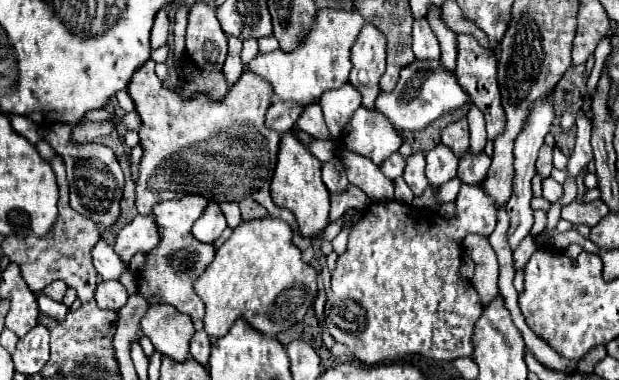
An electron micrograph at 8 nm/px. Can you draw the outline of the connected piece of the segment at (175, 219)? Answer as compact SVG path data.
M186 195L178 201L164 201L154 207L152 217L160 233L160 243L146 255L146 263L136 277L138 293L146 297L150 305L158 305L158 303L172 305L180 313L190 315L192 319L204 317L204 303L196 295L192 283L214 259L214 247L208 243L196 241L190 233L194 221L202 215L206 205L208 205L208 199L202 199L200 195Z

